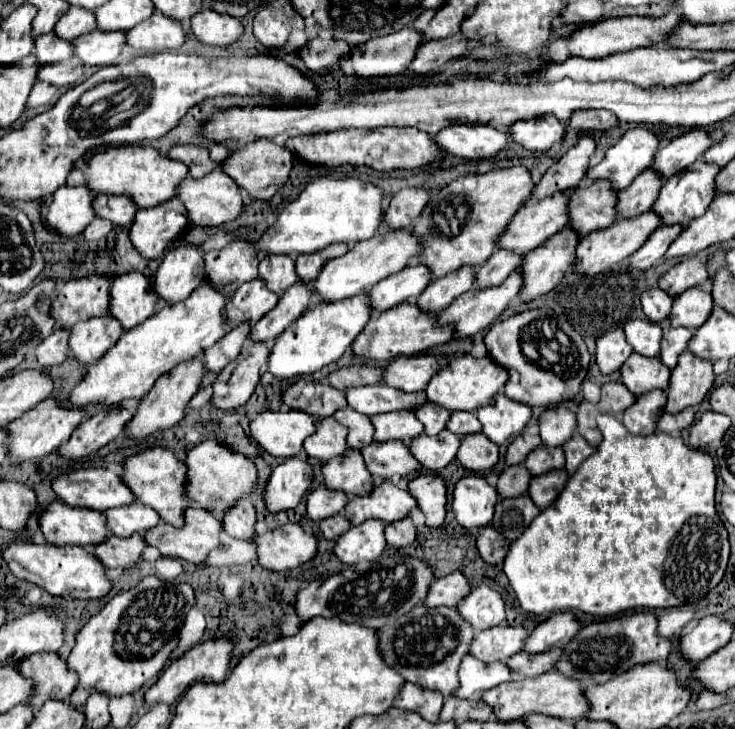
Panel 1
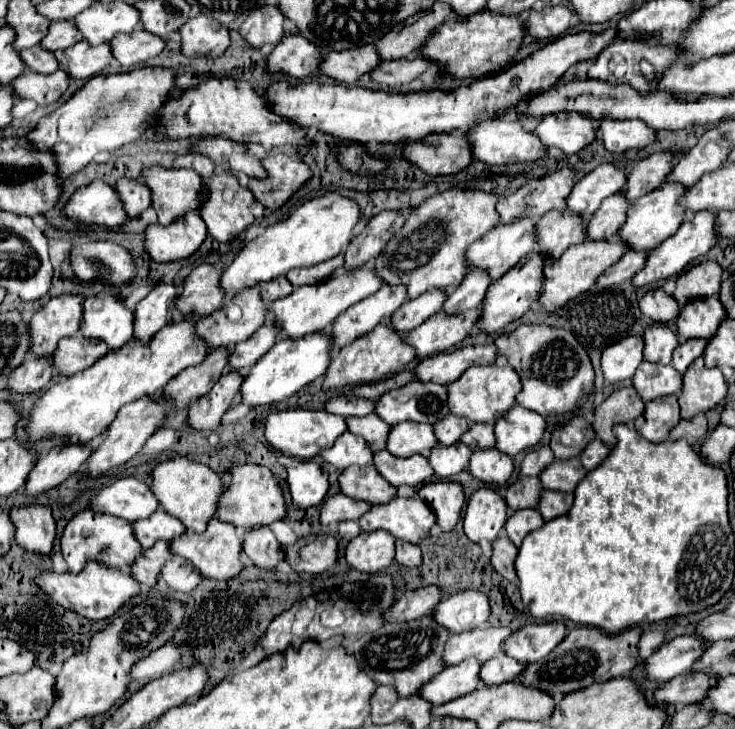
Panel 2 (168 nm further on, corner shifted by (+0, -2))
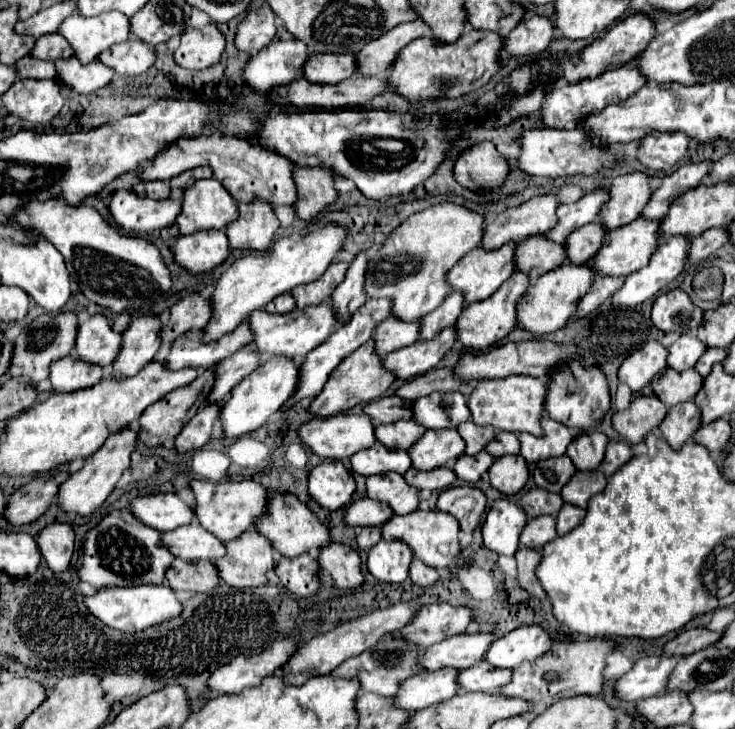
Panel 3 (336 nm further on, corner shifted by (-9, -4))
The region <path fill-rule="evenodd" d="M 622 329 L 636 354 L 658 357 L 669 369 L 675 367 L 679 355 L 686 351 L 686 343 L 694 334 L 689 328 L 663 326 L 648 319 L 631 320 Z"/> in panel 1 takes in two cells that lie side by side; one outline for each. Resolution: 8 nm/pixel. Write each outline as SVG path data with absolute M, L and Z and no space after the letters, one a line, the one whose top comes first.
M636 319L625 323L622 328L633 351L645 357L660 355L660 340L663 336L663 324L654 323L648 319Z
M663 326L664 332L660 340L661 362L672 369L678 362L679 355L686 351L686 343L692 338L694 331L684 327Z

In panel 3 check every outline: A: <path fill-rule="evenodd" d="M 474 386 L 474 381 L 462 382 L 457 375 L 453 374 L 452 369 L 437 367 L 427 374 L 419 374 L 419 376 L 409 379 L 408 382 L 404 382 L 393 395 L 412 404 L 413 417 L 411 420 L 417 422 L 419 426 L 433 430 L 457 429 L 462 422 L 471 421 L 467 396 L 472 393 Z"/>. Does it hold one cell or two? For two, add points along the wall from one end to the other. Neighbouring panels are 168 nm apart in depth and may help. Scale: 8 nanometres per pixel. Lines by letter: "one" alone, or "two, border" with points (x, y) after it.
A: two, border (466, 397), (456, 390), (434, 391), (419, 397), (412, 404)

